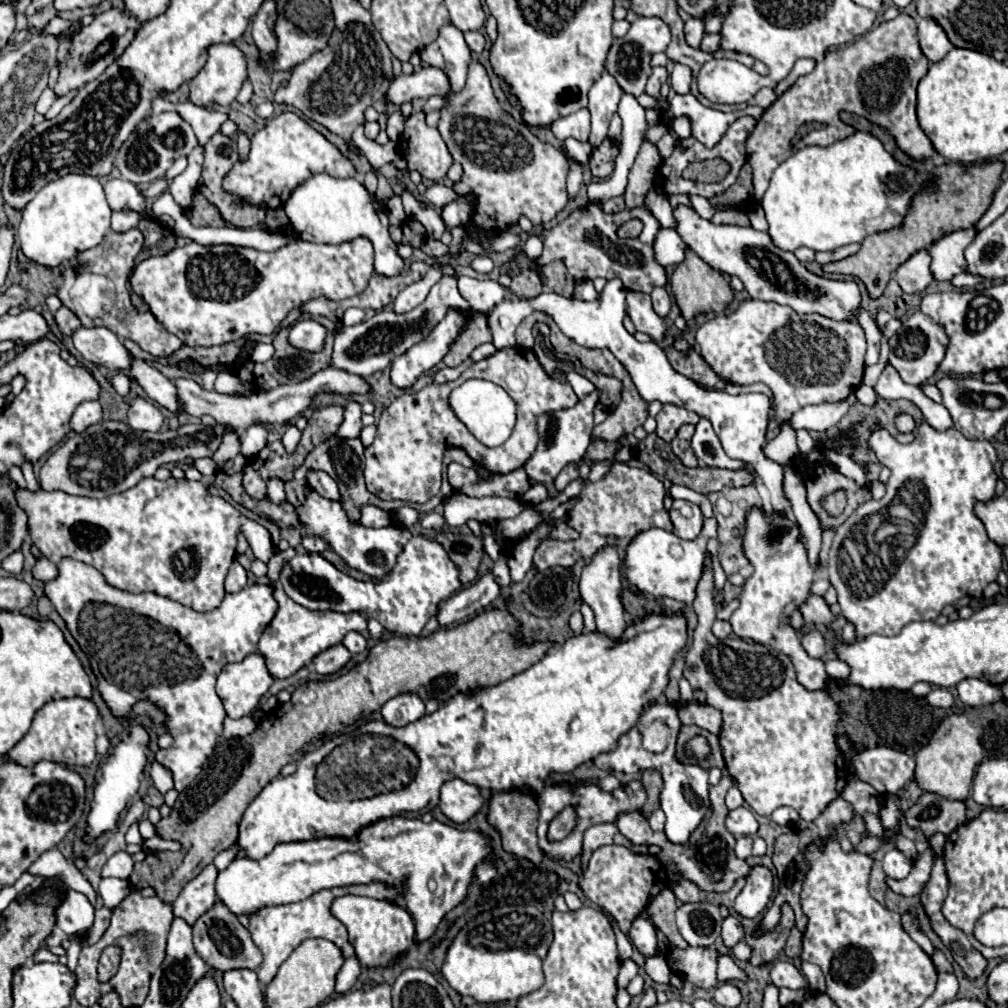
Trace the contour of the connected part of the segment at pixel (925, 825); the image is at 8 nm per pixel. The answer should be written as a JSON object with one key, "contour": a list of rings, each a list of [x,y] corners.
{"contour":[[[924,792],[918,802],[904,812],[904,816],[912,828],[922,830],[928,838],[934,832],[942,832],[948,836],[952,830],[964,824],[964,810],[964,802],[960,800],[948,800],[940,794]]]}

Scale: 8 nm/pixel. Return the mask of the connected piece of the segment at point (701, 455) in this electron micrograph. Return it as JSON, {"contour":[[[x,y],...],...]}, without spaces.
{"contour":[[[704,418],[696,424],[696,432],[692,436],[692,448],[698,456],[698,460],[704,462],[706,466],[728,468],[728,470],[752,470],[750,464],[746,464],[742,460],[732,460],[726,456],[712,424]]]}

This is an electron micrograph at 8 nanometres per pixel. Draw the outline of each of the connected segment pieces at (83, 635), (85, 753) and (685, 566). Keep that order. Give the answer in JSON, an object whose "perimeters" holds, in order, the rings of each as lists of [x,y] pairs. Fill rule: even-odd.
{"perimeters":[[[[62,558],[58,564],[58,576],[44,586],[46,596],[52,600],[58,614],[64,618],[68,630],[88,654],[90,664],[98,678],[98,690],[110,710],[116,716],[124,716],[134,702],[150,698],[154,704],[166,710],[168,730],[174,736],[174,748],[168,750],[168,756],[158,756],[156,762],[172,772],[174,788],[182,792],[198,774],[204,760],[212,754],[216,738],[222,730],[224,706],[214,690],[216,676],[228,662],[242,660],[248,652],[256,652],[258,640],[264,628],[272,622],[278,612],[278,602],[274,598],[274,586],[270,584],[252,584],[242,588],[236,594],[226,594],[222,604],[212,612],[194,612],[174,600],[162,598],[158,594],[128,594],[124,590],[112,588],[92,566],[84,562]]],[[[66,698],[52,700],[32,720],[28,734],[8,752],[8,756],[20,764],[36,764],[40,760],[52,760],[66,766],[88,766],[96,758],[96,722],[100,720],[98,706],[90,698]]],[[[706,518],[704,528],[696,540],[680,540],[674,532],[666,532],[660,528],[650,528],[640,532],[626,550],[626,576],[632,584],[640,588],[640,592],[650,596],[666,596],[684,604],[692,604],[696,598],[696,586],[700,582],[704,562],[706,562],[706,540],[716,536],[716,520]],[[680,546],[680,556],[672,554],[672,548]]]]}

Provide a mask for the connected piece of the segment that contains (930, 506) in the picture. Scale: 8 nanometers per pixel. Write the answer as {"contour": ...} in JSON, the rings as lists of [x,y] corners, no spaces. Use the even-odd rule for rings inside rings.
{"contour":[[[922,420],[910,444],[892,442],[890,432],[878,422],[872,426],[868,442],[878,462],[892,470],[886,494],[882,500],[864,502],[836,528],[826,564],[830,584],[838,592],[842,614],[856,626],[856,638],[868,634],[896,636],[898,630],[910,622],[936,620],[946,604],[958,602],[964,594],[980,598],[982,590],[996,580],[1002,568],[1002,548],[988,538],[982,520],[974,514],[978,502],[994,498],[998,482],[994,472],[996,450],[988,440],[968,440],[952,428],[940,432]],[[906,484],[918,484],[926,496],[924,526],[912,548],[902,550],[898,568],[886,570],[866,542],[860,544],[860,540],[852,538],[852,530],[856,530],[866,516],[888,508]]]}

